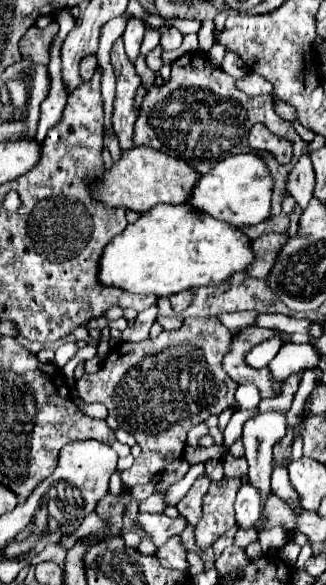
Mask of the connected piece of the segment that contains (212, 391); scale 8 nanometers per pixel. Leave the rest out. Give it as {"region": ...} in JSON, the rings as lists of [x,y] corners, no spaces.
{"region":[[[186,318],[174,332],[162,332],[156,340],[144,342],[118,342],[104,358],[102,368],[96,374],[84,374],[78,382],[78,394],[84,402],[100,402],[108,408],[110,416],[118,420],[120,428],[132,434],[142,448],[132,468],[120,472],[126,486],[138,486],[160,476],[168,464],[178,460],[186,448],[186,434],[192,426],[204,422],[212,414],[220,414],[224,408],[234,406],[236,382],[222,370],[222,356],[230,346],[232,332],[218,318]]]}

